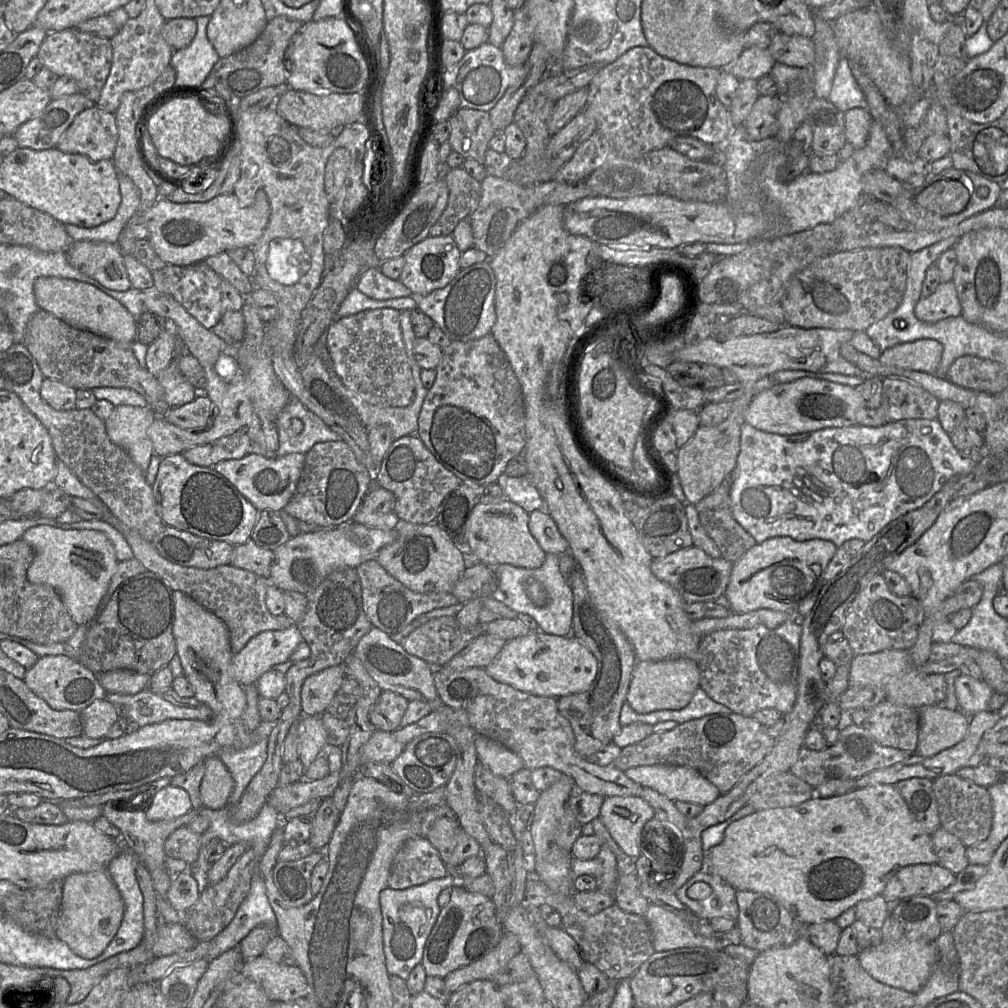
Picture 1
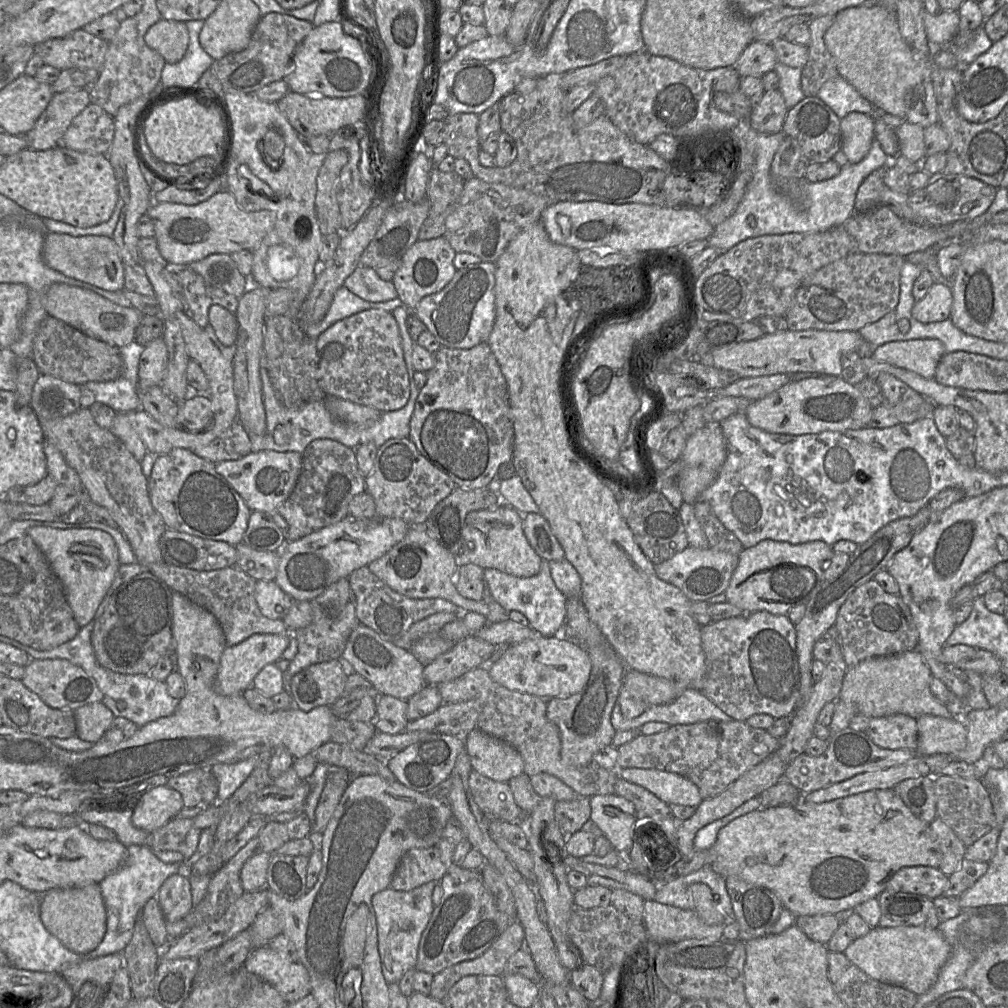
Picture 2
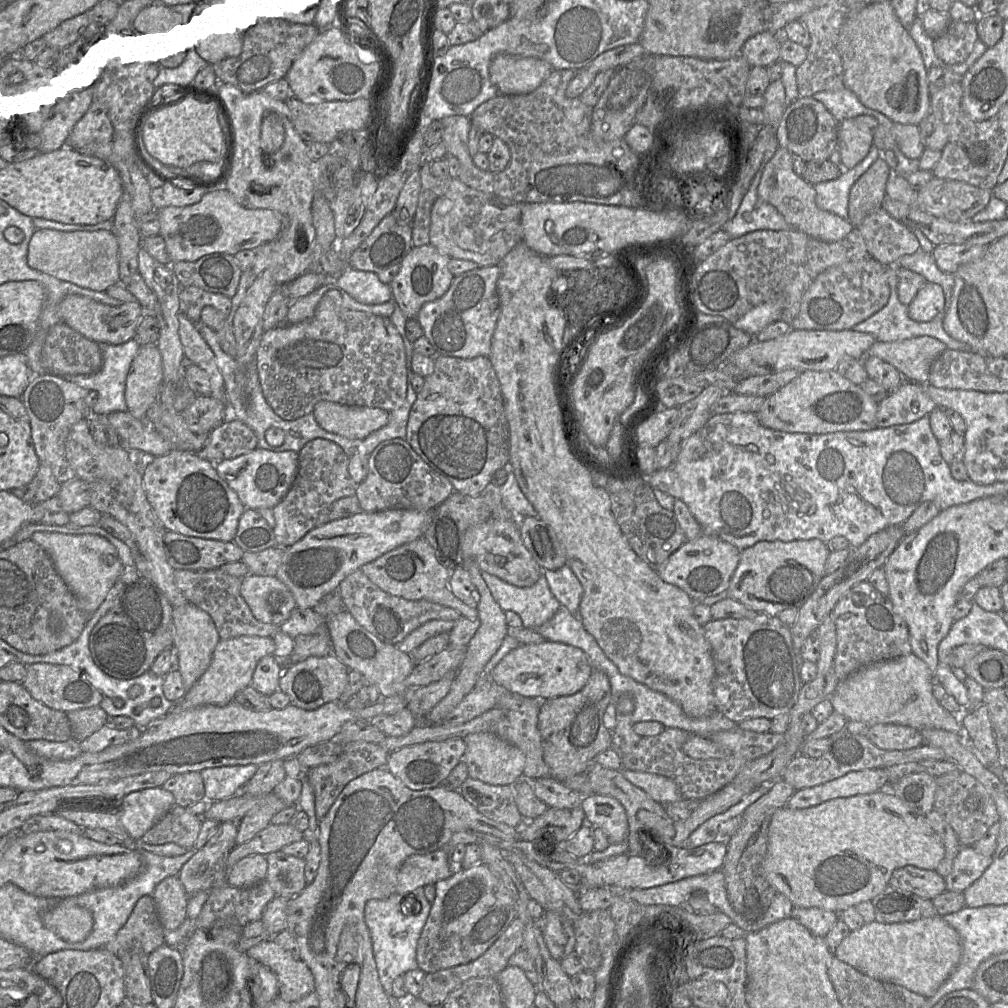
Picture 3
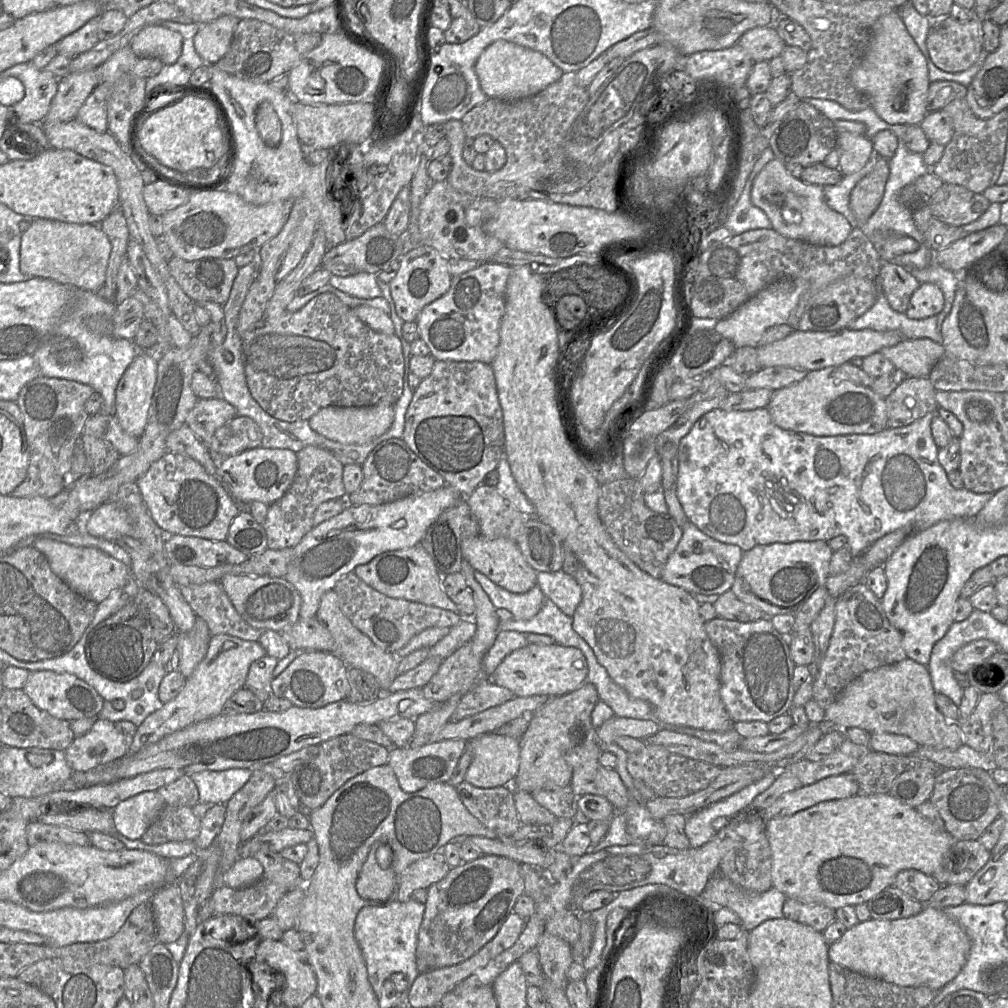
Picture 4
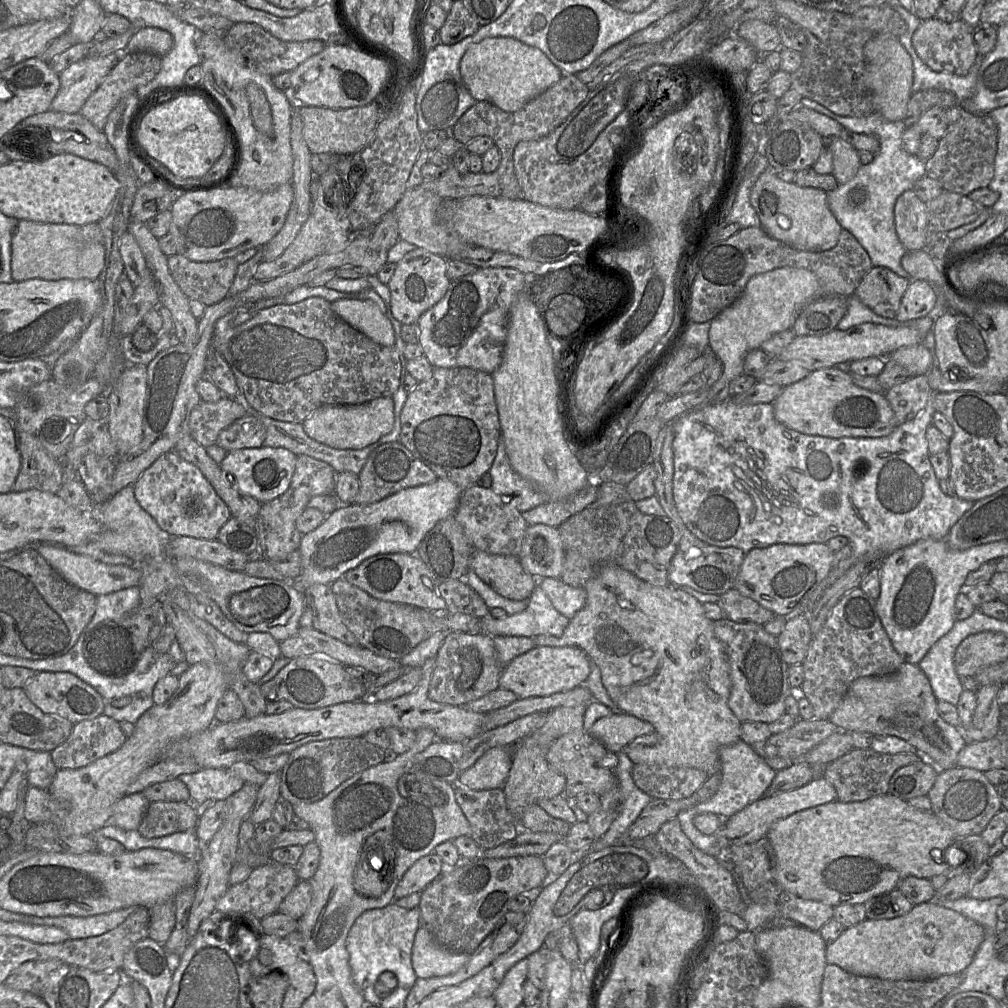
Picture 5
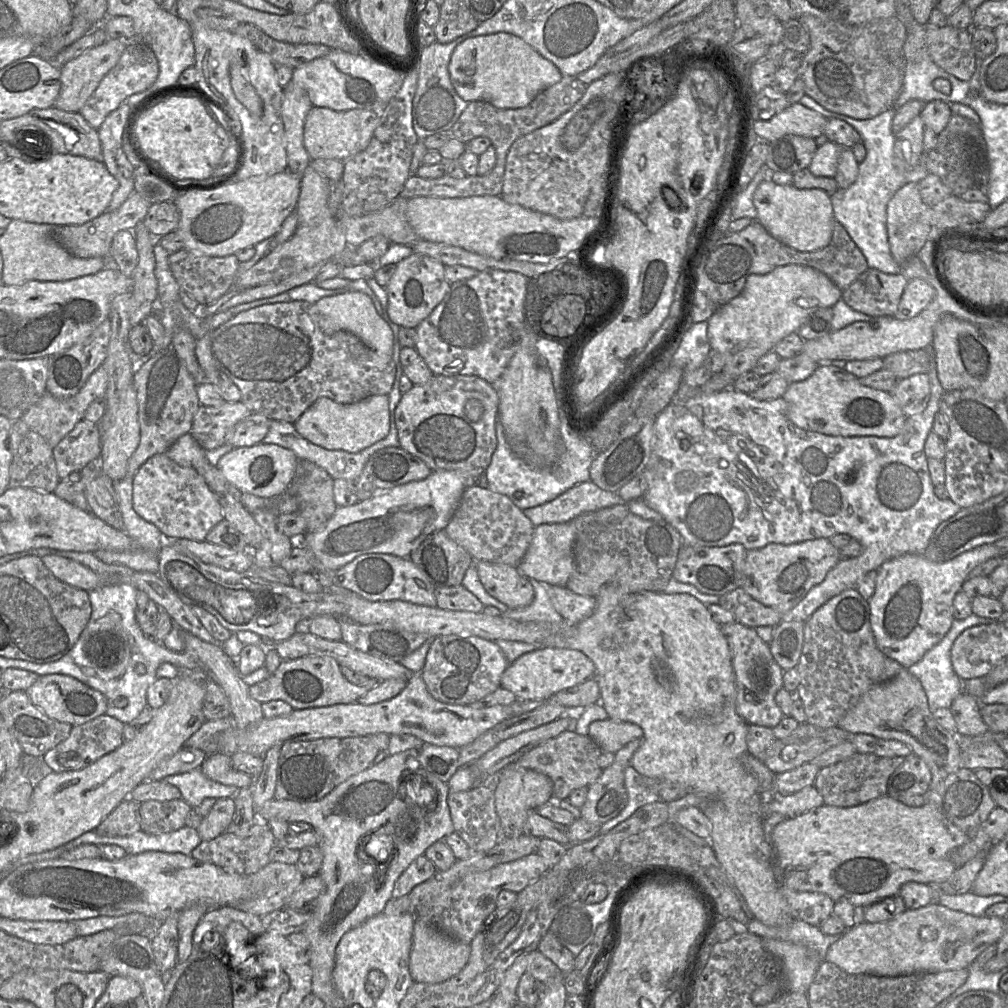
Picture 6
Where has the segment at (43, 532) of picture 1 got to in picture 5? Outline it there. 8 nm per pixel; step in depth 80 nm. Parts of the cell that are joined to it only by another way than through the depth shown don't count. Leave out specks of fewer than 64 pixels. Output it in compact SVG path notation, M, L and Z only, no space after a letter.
M40 545L38 552L63 579L95 596L138 586L141 579L141 571L137 566L106 564L88 556L71 553L52 546Z

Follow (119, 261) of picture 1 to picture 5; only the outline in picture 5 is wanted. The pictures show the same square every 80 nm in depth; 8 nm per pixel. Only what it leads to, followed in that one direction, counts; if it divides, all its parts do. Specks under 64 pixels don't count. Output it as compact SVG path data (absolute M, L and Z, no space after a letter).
M19 220L11 243L11 276L14 282L29 279L96 280L104 265L103 242L87 242L82 237L81 226Z

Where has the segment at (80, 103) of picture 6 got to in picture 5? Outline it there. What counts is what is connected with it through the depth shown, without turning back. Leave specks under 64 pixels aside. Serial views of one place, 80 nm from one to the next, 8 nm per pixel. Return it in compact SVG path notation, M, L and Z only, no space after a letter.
M120 53L101 57L86 56L72 63L59 74L60 89L52 101L51 110L79 113L87 99L117 63Z

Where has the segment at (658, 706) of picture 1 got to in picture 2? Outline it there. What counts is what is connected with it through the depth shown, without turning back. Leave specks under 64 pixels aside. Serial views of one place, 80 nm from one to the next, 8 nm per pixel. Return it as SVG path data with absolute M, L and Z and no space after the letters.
M626 669L618 700L620 710L624 718L633 719L641 715L649 707L666 704L678 698L687 689L675 681L654 675L642 673L632 669Z

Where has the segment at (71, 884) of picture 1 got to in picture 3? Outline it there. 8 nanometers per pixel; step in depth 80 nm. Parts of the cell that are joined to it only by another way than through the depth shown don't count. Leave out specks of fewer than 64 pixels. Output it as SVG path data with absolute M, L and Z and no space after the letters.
M61 900L43 915L44 925L58 937L70 943L86 940L93 929L90 912Z

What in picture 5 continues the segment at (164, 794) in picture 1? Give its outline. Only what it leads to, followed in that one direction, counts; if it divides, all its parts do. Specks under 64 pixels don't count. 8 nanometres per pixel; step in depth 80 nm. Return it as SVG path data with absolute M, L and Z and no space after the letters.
M141 792L125 795L116 802L109 824L123 830L138 830L150 803Z

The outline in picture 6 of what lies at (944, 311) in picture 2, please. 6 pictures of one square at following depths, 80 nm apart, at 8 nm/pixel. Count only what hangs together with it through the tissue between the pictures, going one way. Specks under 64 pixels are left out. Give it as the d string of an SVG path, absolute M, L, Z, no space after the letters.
M923 279L908 281L894 318L908 320L920 314L936 297L936 291Z

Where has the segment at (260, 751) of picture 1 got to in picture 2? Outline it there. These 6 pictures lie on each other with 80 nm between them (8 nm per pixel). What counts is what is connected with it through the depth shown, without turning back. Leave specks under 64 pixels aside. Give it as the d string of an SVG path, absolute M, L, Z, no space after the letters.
M259 755L232 764L216 764L211 773L218 781L217 803L228 800L258 764Z

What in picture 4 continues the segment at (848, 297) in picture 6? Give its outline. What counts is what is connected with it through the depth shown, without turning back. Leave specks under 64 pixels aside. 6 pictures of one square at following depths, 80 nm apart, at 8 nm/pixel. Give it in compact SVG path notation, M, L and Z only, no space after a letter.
M892 262L882 264L876 283L890 307L900 313L905 313L911 295L920 285L909 271Z

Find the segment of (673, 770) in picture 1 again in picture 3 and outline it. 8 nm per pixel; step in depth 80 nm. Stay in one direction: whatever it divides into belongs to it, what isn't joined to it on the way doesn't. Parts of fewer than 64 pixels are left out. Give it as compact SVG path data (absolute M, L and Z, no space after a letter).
M622 769L623 777L634 786L645 791L654 801L667 805L683 800L676 783L658 774Z

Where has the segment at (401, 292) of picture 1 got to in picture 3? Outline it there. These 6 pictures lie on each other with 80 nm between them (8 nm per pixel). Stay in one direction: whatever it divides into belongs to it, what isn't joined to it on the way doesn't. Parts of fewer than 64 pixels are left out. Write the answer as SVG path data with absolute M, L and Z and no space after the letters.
M347 268L335 284L364 304L379 304L392 300L390 285L381 282L374 272Z

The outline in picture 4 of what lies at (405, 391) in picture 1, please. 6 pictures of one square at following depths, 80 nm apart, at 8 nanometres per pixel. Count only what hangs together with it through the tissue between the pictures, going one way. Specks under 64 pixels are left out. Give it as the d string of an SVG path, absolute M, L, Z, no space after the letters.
M330 292L319 294L295 312L285 310L276 318L264 318L257 326L249 329L240 336L240 339L243 365L249 392L265 412L279 420L286 422L308 420L318 410L327 406L355 407L376 404L395 405L403 392L404 357L400 339L395 334L387 335L371 329L359 319L352 308L346 306L335 294Z

